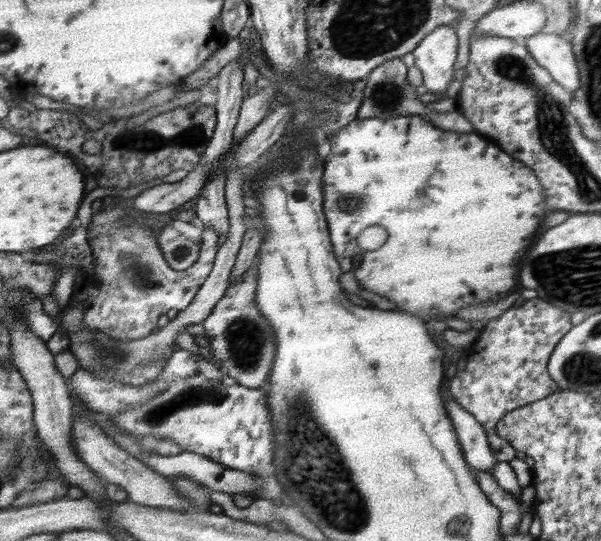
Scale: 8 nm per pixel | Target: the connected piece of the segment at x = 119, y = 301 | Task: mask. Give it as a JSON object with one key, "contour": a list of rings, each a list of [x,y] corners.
{"contour":[[[108,206],[106,210],[94,213],[88,225],[88,242],[93,250],[91,271],[82,267],[55,264],[59,275],[75,268],[74,300],[83,307],[84,327],[94,333],[104,333],[114,340],[132,341],[148,337],[157,330],[158,318],[170,309],[184,309],[200,290],[210,270],[213,269],[218,251],[217,231],[204,228],[204,243],[200,259],[185,271],[174,271],[166,262],[165,253],[157,242],[157,232],[146,226],[129,221],[125,226],[124,207]]]}

